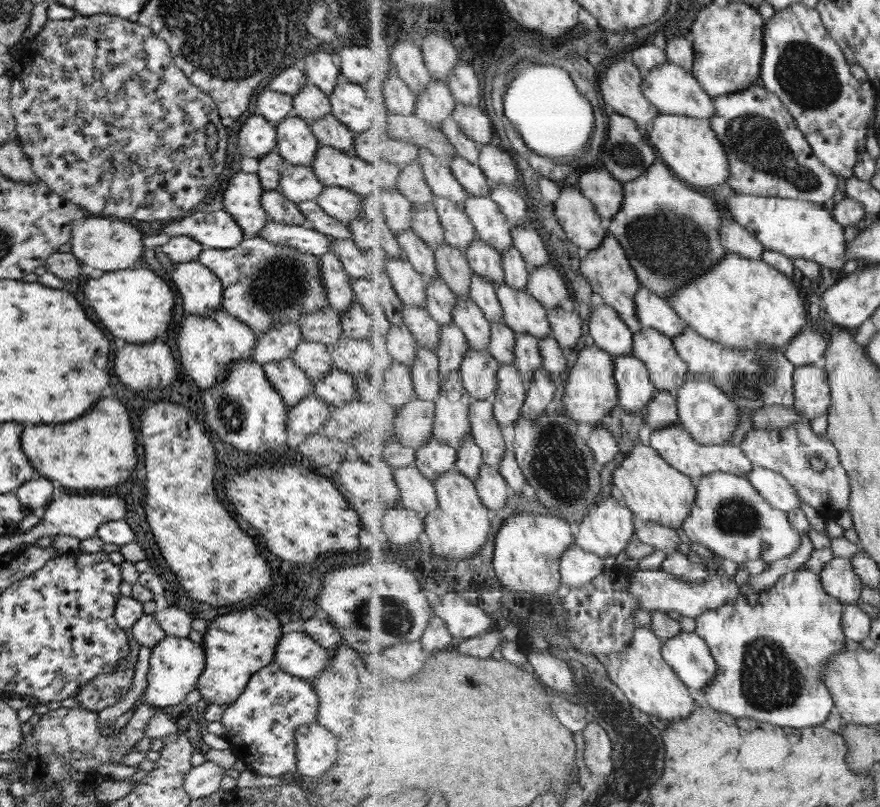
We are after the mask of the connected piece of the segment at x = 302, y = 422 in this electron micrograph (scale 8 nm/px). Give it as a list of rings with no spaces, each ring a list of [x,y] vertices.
[[[313,394],[304,396],[298,403],[287,407],[285,427],[295,434],[322,432],[330,410],[331,406],[319,397]]]

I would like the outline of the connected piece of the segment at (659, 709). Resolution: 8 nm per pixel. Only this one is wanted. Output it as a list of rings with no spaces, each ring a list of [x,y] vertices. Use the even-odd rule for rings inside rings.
[[[651,627],[635,629],[634,641],[622,652],[607,654],[604,667],[608,678],[623,692],[627,701],[648,716],[656,716],[666,723],[690,717],[699,706],[690,689],[663,658],[663,639]]]

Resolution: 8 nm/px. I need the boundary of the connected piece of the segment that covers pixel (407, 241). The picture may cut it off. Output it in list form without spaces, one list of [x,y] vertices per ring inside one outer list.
[[[415,231],[395,234],[401,248],[404,250],[405,258],[415,267],[415,270],[428,280],[440,276],[436,263],[436,251],[433,250]]]

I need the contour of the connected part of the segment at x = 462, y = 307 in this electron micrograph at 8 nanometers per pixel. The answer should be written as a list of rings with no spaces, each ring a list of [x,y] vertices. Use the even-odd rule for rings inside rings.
[[[457,298],[457,308],[453,312],[455,325],[463,330],[473,350],[490,350],[491,322],[472,298]]]

